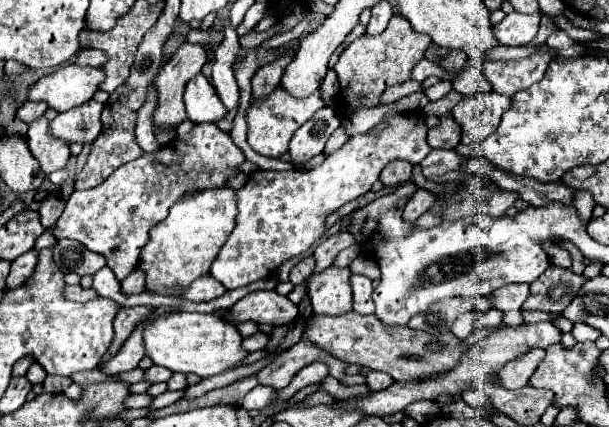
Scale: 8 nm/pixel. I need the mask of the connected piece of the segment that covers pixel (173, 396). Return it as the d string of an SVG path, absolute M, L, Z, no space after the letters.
M166 391L166 393L162 393L162 395L158 395L154 401L152 401L152 409L160 409L160 407L168 407L168 405L172 405L172 403L176 403L178 399L182 399L184 397L184 391Z

